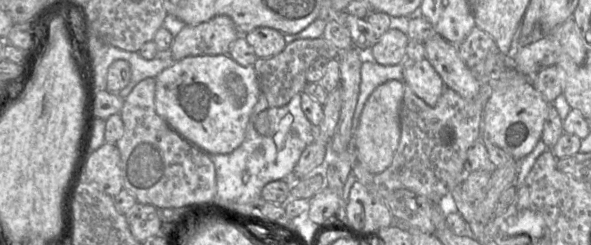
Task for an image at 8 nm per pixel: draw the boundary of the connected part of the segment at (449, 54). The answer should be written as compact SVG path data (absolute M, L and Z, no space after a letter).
M438 33L424 42L425 58L442 78L445 86L471 100L480 91L480 83L458 54L456 45Z

